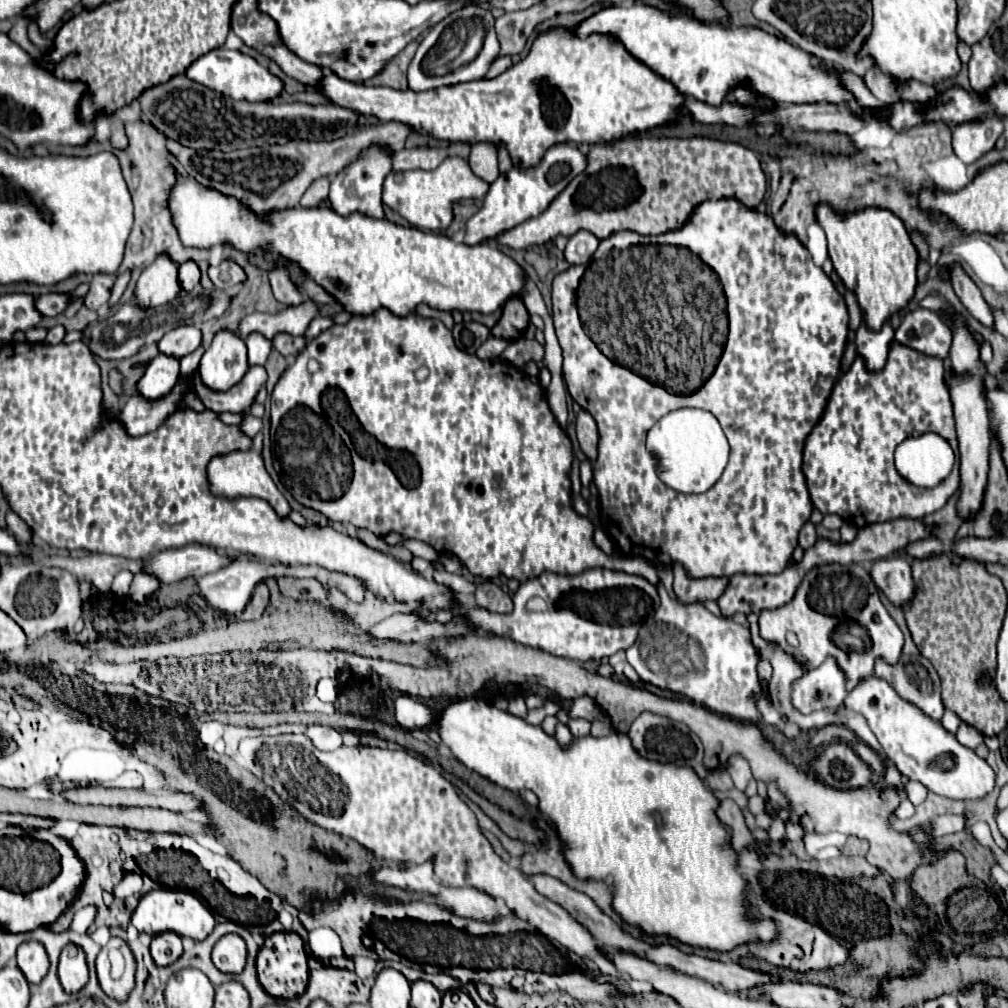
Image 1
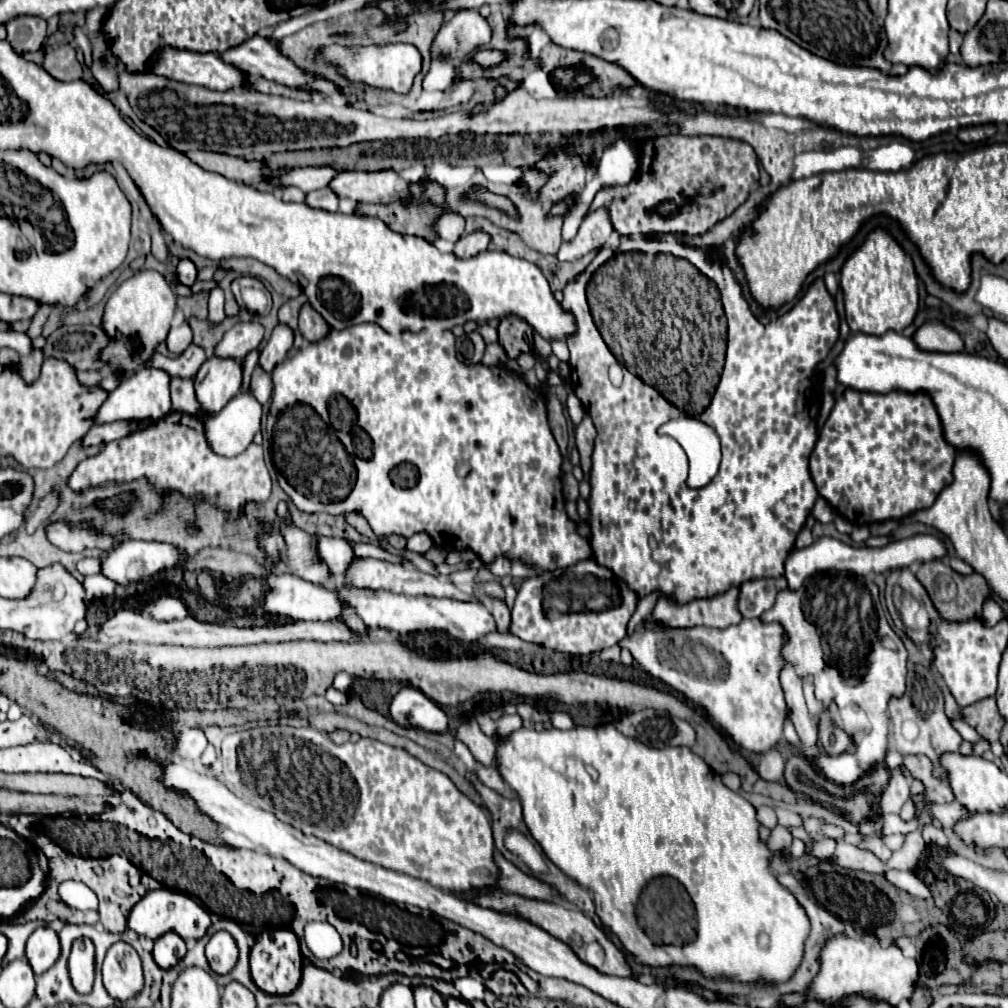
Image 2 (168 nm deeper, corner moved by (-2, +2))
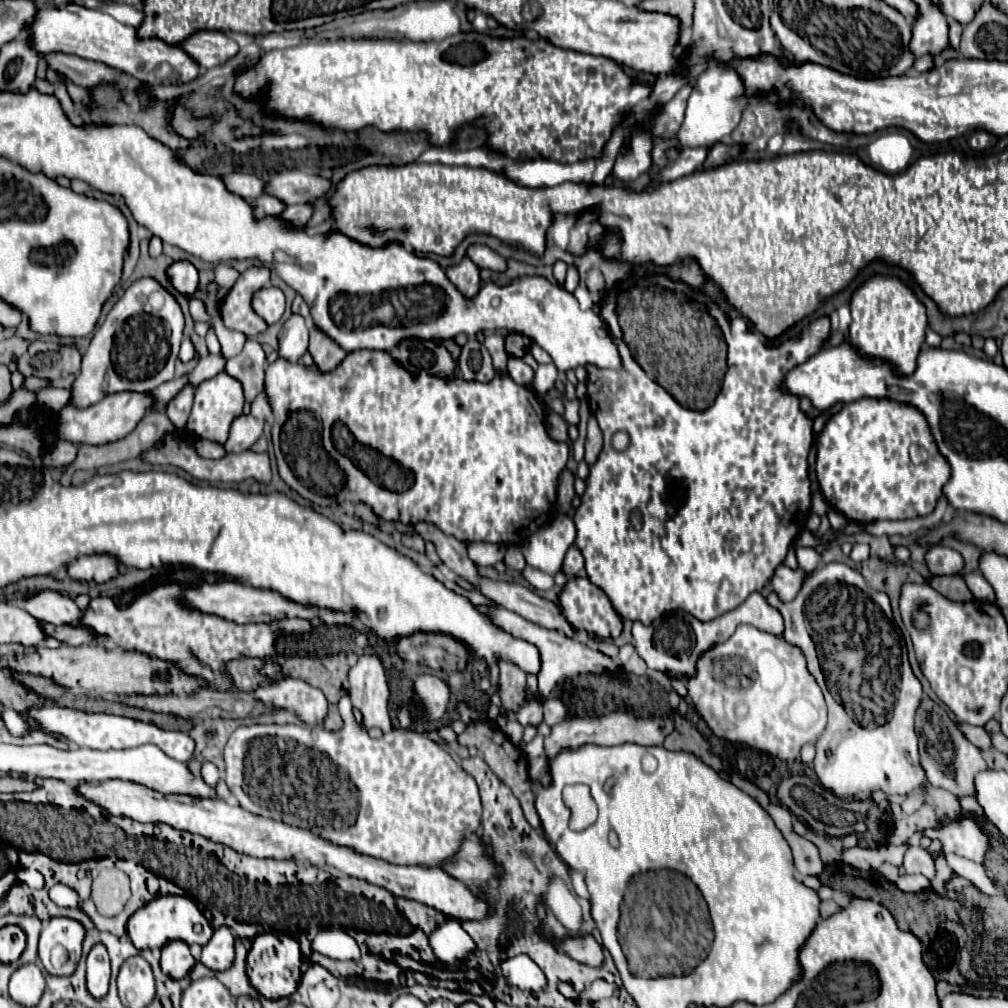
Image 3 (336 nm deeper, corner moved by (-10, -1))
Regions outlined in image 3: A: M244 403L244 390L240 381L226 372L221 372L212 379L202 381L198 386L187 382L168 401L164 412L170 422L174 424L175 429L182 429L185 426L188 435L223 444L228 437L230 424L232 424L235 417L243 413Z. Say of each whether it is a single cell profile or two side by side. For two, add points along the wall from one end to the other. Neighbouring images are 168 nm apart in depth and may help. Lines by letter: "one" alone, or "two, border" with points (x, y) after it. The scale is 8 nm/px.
A: two, border (197, 386), (194, 390), (192, 406), (185, 426)

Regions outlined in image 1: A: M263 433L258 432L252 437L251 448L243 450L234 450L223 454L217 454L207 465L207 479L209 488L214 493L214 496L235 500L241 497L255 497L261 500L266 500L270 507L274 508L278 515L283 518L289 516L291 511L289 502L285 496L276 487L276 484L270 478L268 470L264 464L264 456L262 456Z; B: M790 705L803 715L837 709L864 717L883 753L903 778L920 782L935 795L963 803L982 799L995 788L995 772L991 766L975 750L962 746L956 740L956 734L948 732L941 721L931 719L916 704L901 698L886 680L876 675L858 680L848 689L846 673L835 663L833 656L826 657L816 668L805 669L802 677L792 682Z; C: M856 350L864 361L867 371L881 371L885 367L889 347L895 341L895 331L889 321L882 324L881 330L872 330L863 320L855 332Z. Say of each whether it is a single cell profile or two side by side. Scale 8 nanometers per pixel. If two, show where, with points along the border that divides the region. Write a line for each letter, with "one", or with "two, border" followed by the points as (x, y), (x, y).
A: one
B: one
C: one

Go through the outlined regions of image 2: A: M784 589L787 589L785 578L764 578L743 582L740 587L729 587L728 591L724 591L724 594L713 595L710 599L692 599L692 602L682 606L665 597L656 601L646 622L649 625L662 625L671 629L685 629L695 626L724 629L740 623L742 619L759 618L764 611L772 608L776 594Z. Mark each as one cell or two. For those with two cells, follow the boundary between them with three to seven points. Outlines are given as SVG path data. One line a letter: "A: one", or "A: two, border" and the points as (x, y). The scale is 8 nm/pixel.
A: two, border (739, 587), (736, 607), (743, 618)

